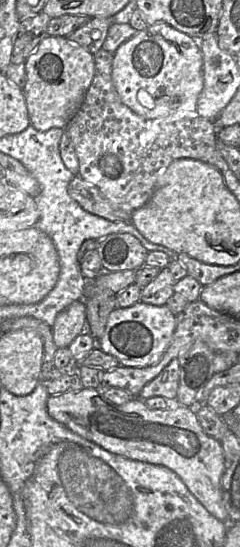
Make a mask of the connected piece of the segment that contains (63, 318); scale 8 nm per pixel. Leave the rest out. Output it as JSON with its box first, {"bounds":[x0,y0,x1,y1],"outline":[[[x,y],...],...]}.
{"bounds":[52,300,86,348],"outline":[[[76,300],[57,314],[52,326],[54,343],[58,348],[68,347],[86,329],[85,301]]]}

